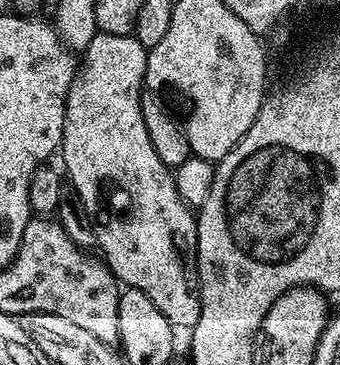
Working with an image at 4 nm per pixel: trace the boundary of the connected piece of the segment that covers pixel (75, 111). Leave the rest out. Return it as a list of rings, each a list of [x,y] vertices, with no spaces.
[[[101,32],[92,41],[90,46],[84,49],[82,59],[76,69],[76,76],[72,79],[72,85],[66,98],[64,107],[64,139],[60,141],[59,155],[64,155],[63,175],[67,183],[76,192],[77,198],[82,202],[86,216],[92,220],[93,233],[97,235],[95,247],[109,270],[115,274],[117,281],[124,288],[137,288],[166,314],[173,329],[190,330],[198,322],[200,313],[200,290],[196,283],[196,216],[193,209],[185,204],[176,189],[175,175],[165,166],[162,158],[158,158],[154,151],[154,145],[150,142],[150,134],[146,134],[146,122],[142,122],[142,106],[140,105],[140,94],[145,87],[144,75],[146,74],[146,62],[148,61],[148,49],[136,41],[135,35],[123,36],[122,34],[106,34]]]

